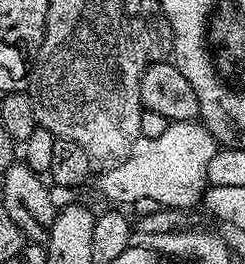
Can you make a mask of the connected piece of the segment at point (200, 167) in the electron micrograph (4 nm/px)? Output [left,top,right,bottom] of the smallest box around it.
[99,122,216,209]

